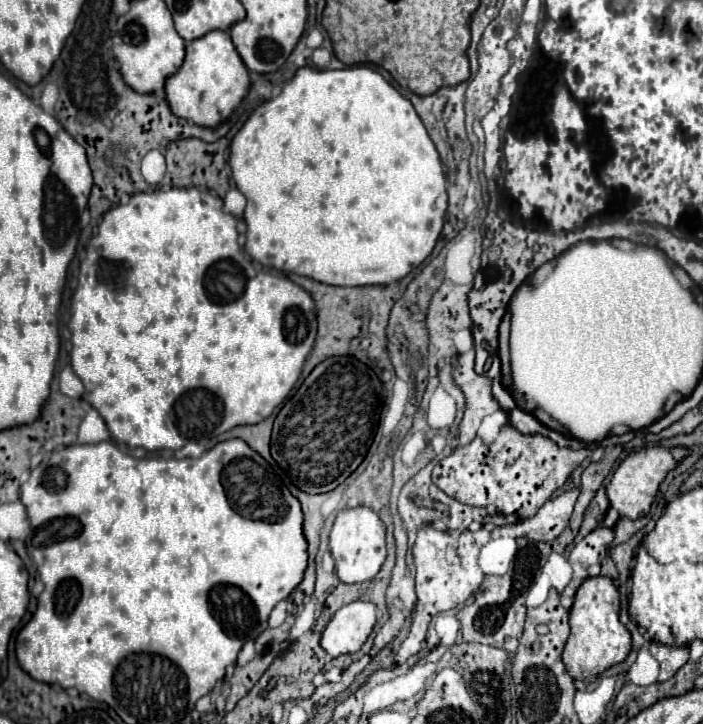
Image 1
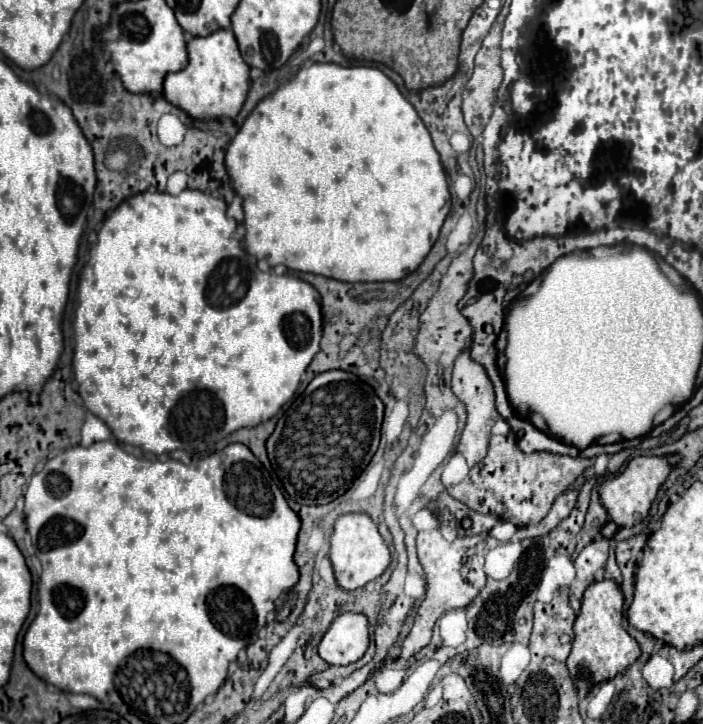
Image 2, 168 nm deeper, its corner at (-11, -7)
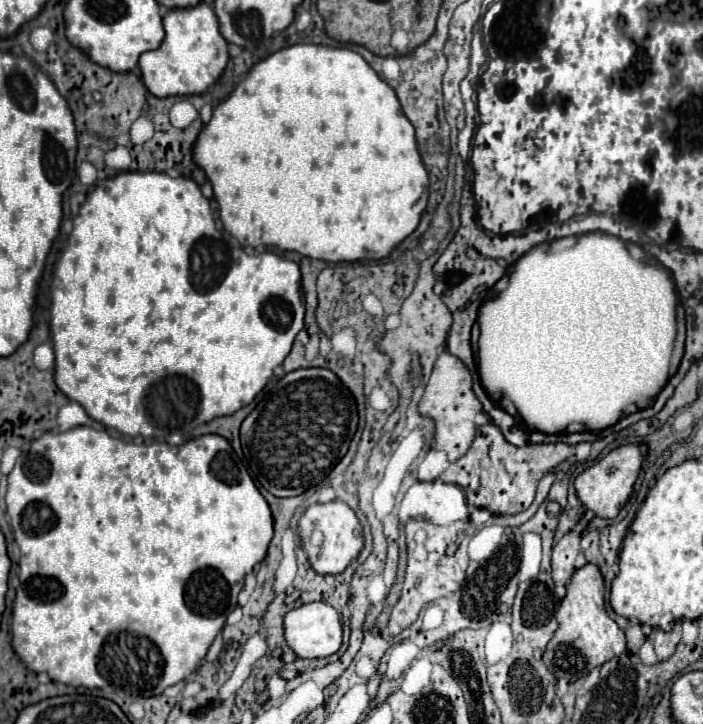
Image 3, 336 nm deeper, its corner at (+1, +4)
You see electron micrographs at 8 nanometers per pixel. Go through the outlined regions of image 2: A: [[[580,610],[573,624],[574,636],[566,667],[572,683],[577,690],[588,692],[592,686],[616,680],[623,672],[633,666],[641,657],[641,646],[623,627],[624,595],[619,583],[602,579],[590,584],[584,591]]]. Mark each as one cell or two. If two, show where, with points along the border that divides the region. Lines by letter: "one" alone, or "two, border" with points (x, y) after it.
A: one

